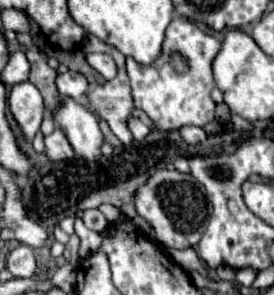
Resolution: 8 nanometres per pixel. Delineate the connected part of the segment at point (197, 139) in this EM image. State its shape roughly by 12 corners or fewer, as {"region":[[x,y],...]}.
{"region":[[181,127],[181,139],[185,143],[201,143],[207,139],[201,127]]}

